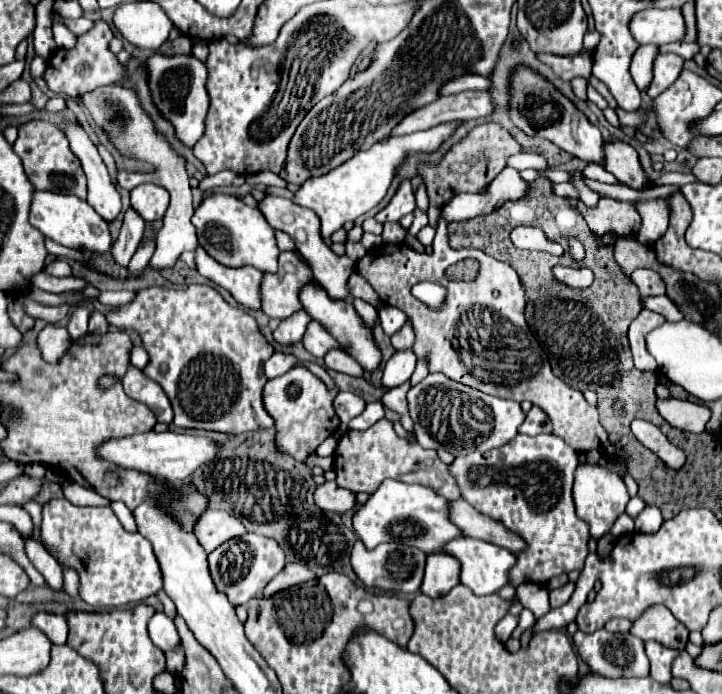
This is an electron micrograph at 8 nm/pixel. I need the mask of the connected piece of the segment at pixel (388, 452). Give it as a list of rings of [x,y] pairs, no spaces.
[[[379,420],[369,430],[357,432],[349,430],[337,444],[337,450],[333,454],[333,470],[337,472],[337,484],[351,490],[351,492],[367,492],[373,494],[379,484],[387,478],[401,480],[407,484],[421,484],[433,488],[439,496],[447,500],[459,500],[457,484],[453,482],[453,476],[447,470],[447,464],[443,464],[435,450],[425,450],[419,446],[417,438],[407,440],[399,438],[391,426],[389,420]]]

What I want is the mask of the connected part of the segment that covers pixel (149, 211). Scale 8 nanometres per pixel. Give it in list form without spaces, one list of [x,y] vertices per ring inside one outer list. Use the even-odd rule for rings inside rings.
[[[141,184],[131,190],[131,206],[145,222],[161,220],[169,208],[169,192],[155,184]]]

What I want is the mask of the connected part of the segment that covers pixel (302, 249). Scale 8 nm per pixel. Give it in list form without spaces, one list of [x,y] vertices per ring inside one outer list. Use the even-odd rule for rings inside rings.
[[[265,196],[259,206],[257,206],[263,216],[269,220],[269,224],[275,228],[275,230],[281,230],[285,234],[289,234],[295,242],[295,246],[299,248],[299,254],[303,256],[303,260],[311,266],[313,270],[313,276],[315,276],[315,282],[329,294],[329,298],[333,300],[349,300],[349,290],[347,290],[347,280],[349,276],[355,272],[355,262],[349,260],[347,256],[337,256],[321,238],[319,234],[319,218],[317,214],[313,214],[313,210],[305,210],[297,204],[293,204],[291,200],[287,198],[279,198],[279,196]]]

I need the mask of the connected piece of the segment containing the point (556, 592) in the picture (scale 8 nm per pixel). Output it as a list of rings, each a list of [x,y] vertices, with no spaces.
[[[568,581],[560,588],[554,589],[549,593],[549,601],[551,608],[557,608],[565,604],[575,590],[575,583]]]

